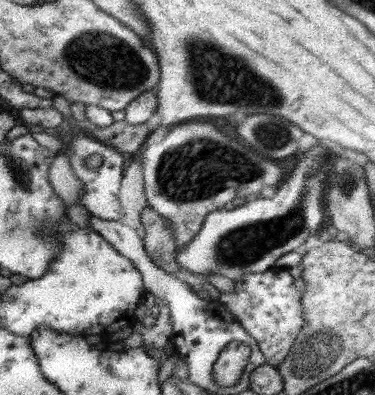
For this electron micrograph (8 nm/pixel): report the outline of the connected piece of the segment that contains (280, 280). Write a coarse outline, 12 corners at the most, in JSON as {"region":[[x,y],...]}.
{"region":[[288,270],[234,280],[219,302],[256,340],[286,360],[305,325]]}

